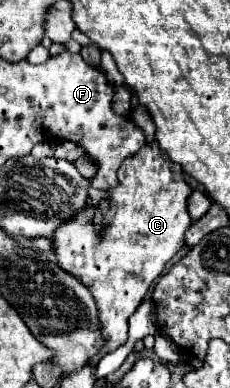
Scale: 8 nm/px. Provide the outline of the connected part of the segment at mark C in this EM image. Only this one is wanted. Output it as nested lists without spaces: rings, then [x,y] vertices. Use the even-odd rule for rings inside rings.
[[[155,141],[123,161],[117,175],[119,187],[111,191],[109,211],[103,213],[103,237],[99,239],[95,231],[87,229],[95,213],[85,211],[77,215],[77,219],[71,219],[67,227],[59,227],[53,239],[59,267],[79,277],[79,281],[89,287],[99,307],[99,321],[107,343],[97,359],[91,359],[91,365],[95,365],[103,353],[115,351],[127,341],[129,317],[141,305],[165,265],[185,247],[185,231],[193,223],[187,211],[193,189],[187,185],[181,167],[173,163]]]

